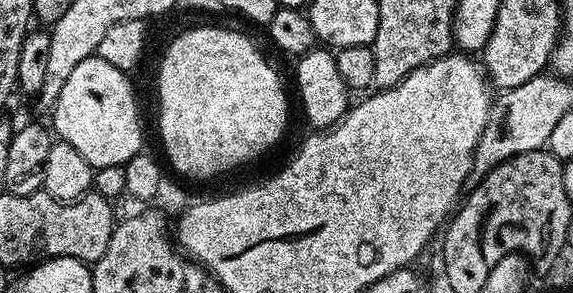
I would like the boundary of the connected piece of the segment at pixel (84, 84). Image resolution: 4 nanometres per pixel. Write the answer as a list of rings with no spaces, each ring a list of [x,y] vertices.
[[[95,54],[72,70],[68,82],[64,82],[64,90],[60,90],[60,98],[54,103],[53,135],[61,143],[72,146],[72,150],[76,150],[76,154],[80,154],[80,158],[84,158],[84,162],[88,162],[95,170],[104,166],[125,166],[132,157],[143,151],[142,120],[138,117],[138,104],[134,101],[130,79],[127,73],[112,66],[112,62],[104,62]]]

